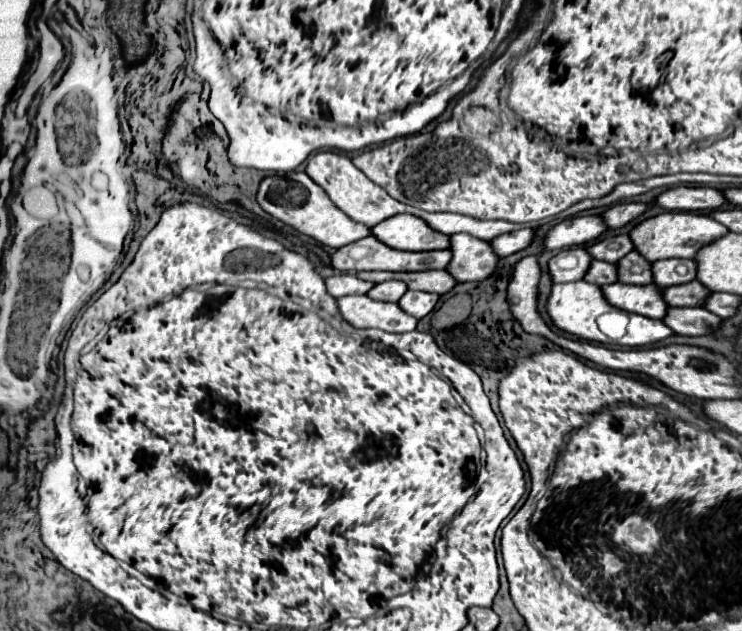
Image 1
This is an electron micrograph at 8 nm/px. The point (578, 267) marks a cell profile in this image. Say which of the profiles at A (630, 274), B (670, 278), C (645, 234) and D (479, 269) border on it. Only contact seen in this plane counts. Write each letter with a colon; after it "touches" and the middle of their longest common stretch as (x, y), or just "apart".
A: apart
B: apart
C: apart
D: apart

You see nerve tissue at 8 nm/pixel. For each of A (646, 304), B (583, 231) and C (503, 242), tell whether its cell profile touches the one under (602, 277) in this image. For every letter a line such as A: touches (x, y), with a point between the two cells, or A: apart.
A: touches (610, 284)
B: apart
C: apart

